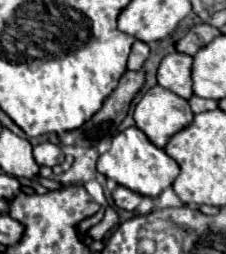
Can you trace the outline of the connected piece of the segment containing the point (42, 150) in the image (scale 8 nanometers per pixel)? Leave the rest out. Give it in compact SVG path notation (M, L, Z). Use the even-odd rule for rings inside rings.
M40 143L34 147L34 159L38 165L48 165L48 167L54 167L54 165L60 165L64 161L64 153L58 145L52 145L52 143Z

